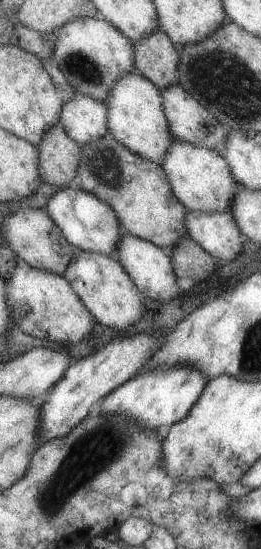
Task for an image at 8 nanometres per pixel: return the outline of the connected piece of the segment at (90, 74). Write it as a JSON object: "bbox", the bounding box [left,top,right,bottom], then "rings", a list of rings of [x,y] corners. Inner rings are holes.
{"bbox":[52,16,135,103],"rings":[[[99,16],[70,20],[53,34],[56,41],[52,59],[78,94],[106,103],[115,81],[125,73],[135,72],[133,42]]]}

